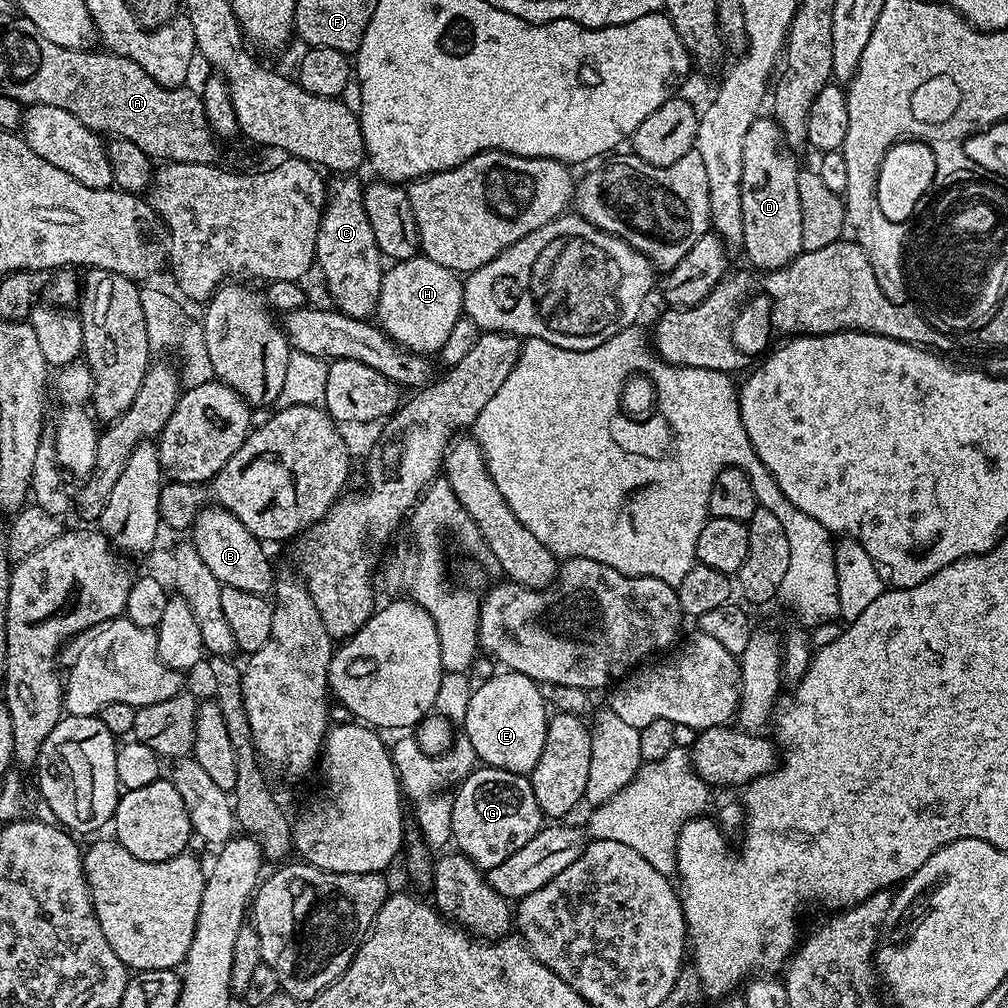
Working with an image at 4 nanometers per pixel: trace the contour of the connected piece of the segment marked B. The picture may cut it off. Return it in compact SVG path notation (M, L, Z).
M219 506L201 508L192 521L190 535L190 542L198 550L198 558L206 562L220 585L261 594L273 591L274 567L264 553L265 545L254 534L250 534L250 530L246 530L246 526L242 526L242 522L232 512Z

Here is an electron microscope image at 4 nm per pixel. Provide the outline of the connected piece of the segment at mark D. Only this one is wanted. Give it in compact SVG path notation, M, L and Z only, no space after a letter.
M757 118L746 130L742 150L742 251L761 273L785 268L803 248L802 202L798 194L797 153L788 145L775 119Z

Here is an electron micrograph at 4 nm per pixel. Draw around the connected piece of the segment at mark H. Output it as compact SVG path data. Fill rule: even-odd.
M423 254L409 260L397 260L391 267L381 278L381 294L374 313L379 327L394 343L411 352L439 353L446 338L450 338L450 330L454 330L454 322L462 319L464 285L461 277Z

